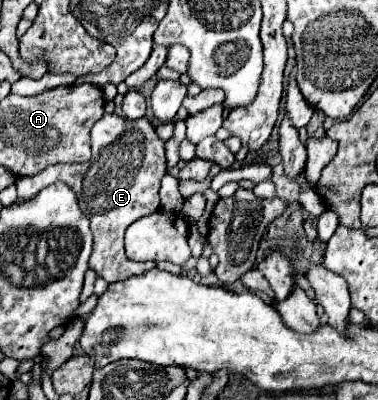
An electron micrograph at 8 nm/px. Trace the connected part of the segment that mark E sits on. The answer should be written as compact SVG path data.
M104 114L92 128L92 158L90 158L90 162L54 164L54 166L38 172L34 176L18 178L16 188L18 188L18 198L28 200L28 198L34 198L42 188L54 184L56 180L66 182L76 192L78 202L80 202L80 210L90 220L90 228L94 234L94 246L92 246L92 256L88 260L88 268L94 270L98 276L106 278L106 282L118 282L118 280L126 280L130 276L142 274L142 272L156 267L156 263L153 261L134 262L134 260L126 258L126 254L124 254L124 232L134 220L158 210L158 206L160 206L158 190L160 190L160 180L164 178L164 174L166 174L164 142L156 136L154 126L148 122L148 118L126 120L126 118L118 118L116 114Z

